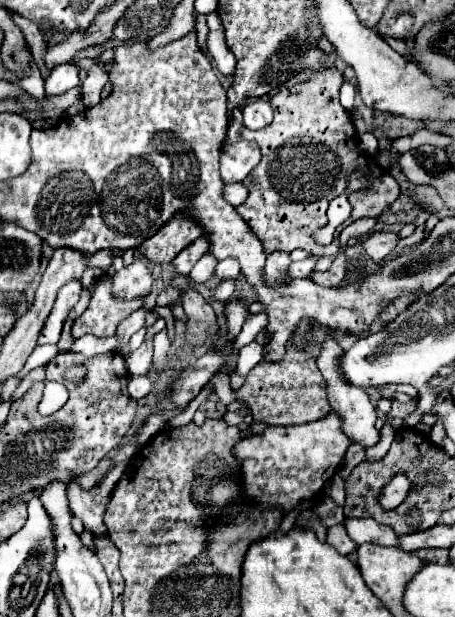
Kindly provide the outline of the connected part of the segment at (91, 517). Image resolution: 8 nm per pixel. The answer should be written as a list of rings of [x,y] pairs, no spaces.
[[[116,464],[114,470],[102,480],[98,482],[94,488],[90,490],[82,490],[78,484],[78,478],[70,478],[68,480],[68,500],[70,500],[70,510],[76,518],[82,520],[84,528],[90,530],[96,538],[98,536],[106,536],[106,526],[104,526],[104,512],[106,512],[106,504],[114,492],[116,482],[120,480],[120,476],[124,474],[126,464]]]

